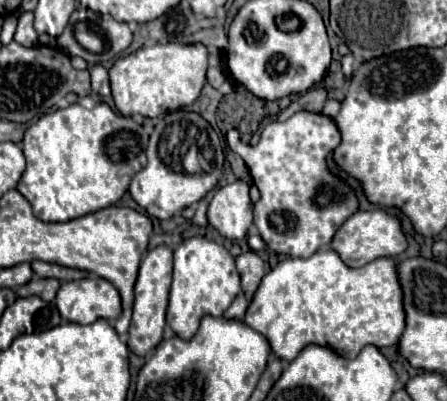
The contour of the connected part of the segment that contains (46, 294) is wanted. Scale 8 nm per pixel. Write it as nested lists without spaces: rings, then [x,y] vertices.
[[[33,278],[29,280],[25,286],[17,288],[17,296],[41,296],[43,300],[53,300],[57,296],[57,290],[59,290],[59,280],[55,278]]]

